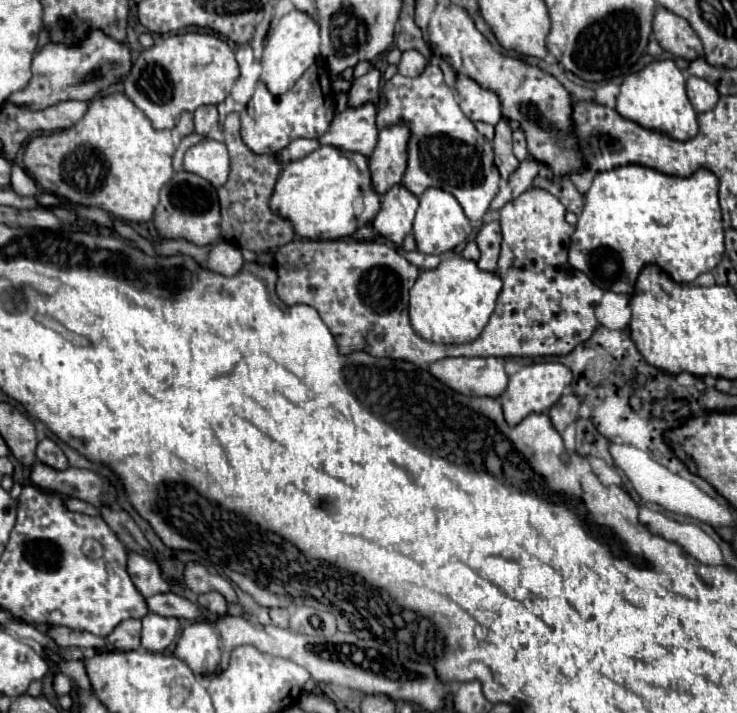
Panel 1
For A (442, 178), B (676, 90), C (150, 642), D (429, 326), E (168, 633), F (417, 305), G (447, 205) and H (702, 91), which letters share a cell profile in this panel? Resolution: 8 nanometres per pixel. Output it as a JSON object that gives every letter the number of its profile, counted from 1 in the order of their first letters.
{"A":1,"B":2,"C":3,"D":4,"E":3,"F":4,"G":5,"H":6}

